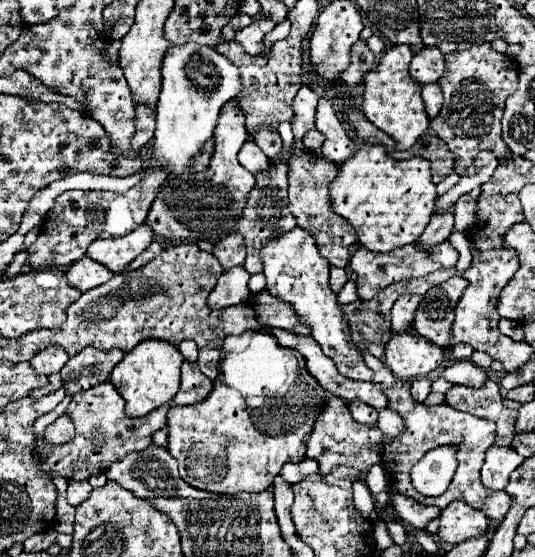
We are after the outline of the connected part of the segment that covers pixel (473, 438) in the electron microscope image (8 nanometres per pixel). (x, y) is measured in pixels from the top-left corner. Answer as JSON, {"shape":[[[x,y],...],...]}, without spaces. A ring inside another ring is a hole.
{"shape":[[[364,353],[364,361],[366,365],[374,371],[374,381],[382,385],[382,391],[388,397],[388,409],[396,411],[402,419],[404,419],[404,431],[386,441],[384,449],[382,449],[382,465],[390,475],[390,481],[394,483],[394,489],[398,489],[398,493],[416,499],[418,503],[426,503],[426,505],[436,505],[440,509],[448,507],[452,501],[456,499],[464,499],[470,507],[484,511],[492,521],[502,521],[506,511],[508,511],[508,493],[506,491],[492,491],[486,489],[482,485],[480,470],[484,463],[484,451],[494,445],[494,437],[496,437],[496,423],[488,421],[488,419],[480,419],[474,417],[470,413],[462,413],[454,407],[446,407],[446,405],[436,405],[436,407],[426,407],[424,403],[416,403],[410,395],[410,385],[402,379],[398,379],[396,375],[392,375],[392,371],[388,367],[384,367],[384,363],[380,359],[374,359],[370,355]],[[434,445],[456,445],[456,459],[458,459],[458,469],[456,475],[448,487],[448,491],[440,497],[424,497],[420,495],[412,483],[410,483],[410,467],[414,463],[420,461],[420,457],[424,457],[426,451],[430,451],[430,447]]]}

